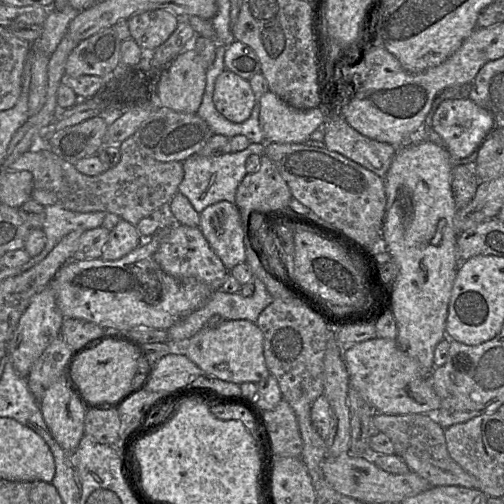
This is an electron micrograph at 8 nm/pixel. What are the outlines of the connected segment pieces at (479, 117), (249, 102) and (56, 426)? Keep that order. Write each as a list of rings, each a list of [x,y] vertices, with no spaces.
[[[470,98],[443,101],[434,113],[431,126],[444,141],[453,160],[461,160],[478,150],[486,137],[494,130],[494,121],[489,113],[476,105]]]
[[[225,69],[216,79],[213,102],[217,111],[233,123],[246,121],[255,105],[255,93],[246,80]]]
[[[63,377],[56,380],[40,402],[44,421],[59,446],[75,451],[84,436],[86,411],[69,389]]]

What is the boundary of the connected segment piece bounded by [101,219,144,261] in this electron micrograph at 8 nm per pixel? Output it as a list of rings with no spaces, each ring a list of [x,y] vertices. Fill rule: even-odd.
[[[121,219],[119,223],[110,231],[109,239],[103,247],[103,260],[118,260],[142,243],[142,236],[136,226]]]

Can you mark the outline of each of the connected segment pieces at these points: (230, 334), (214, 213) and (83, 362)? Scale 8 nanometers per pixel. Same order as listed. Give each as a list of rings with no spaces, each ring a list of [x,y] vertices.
[[[225,320],[216,329],[202,328],[180,350],[204,373],[223,381],[238,385],[258,383],[270,375],[264,357],[263,334],[255,323],[248,320]]]
[[[221,201],[206,207],[199,228],[227,271],[246,261],[243,224],[235,204]]]
[[[106,340],[75,359],[70,378],[72,384],[89,405],[114,404],[128,393],[138,369],[138,359],[139,355],[134,346],[124,342]]]

